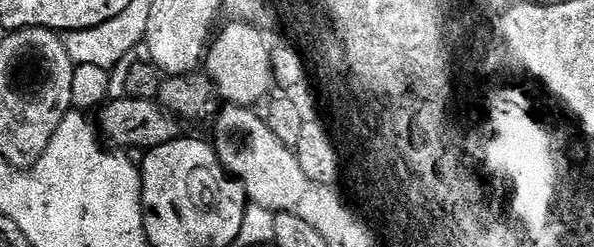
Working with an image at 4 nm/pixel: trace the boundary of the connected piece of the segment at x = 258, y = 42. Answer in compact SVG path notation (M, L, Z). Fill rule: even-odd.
M234 20L226 24L228 26L215 39L212 37L206 47L205 73L217 88L219 97L224 103L233 106L258 107L258 102L263 97L266 99L272 93L271 88L273 89L272 47L267 46L266 40L263 39L264 31L260 27Z

